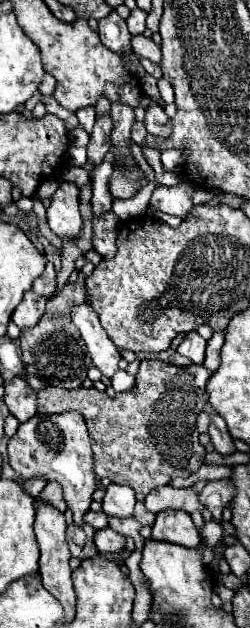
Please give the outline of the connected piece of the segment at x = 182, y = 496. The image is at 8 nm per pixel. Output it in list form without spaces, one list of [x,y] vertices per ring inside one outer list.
[[[160,486],[154,488],[146,500],[146,508],[154,514],[162,510],[184,510],[188,514],[196,510],[204,510],[204,506],[198,500],[198,492],[194,488],[172,488],[172,486]]]

